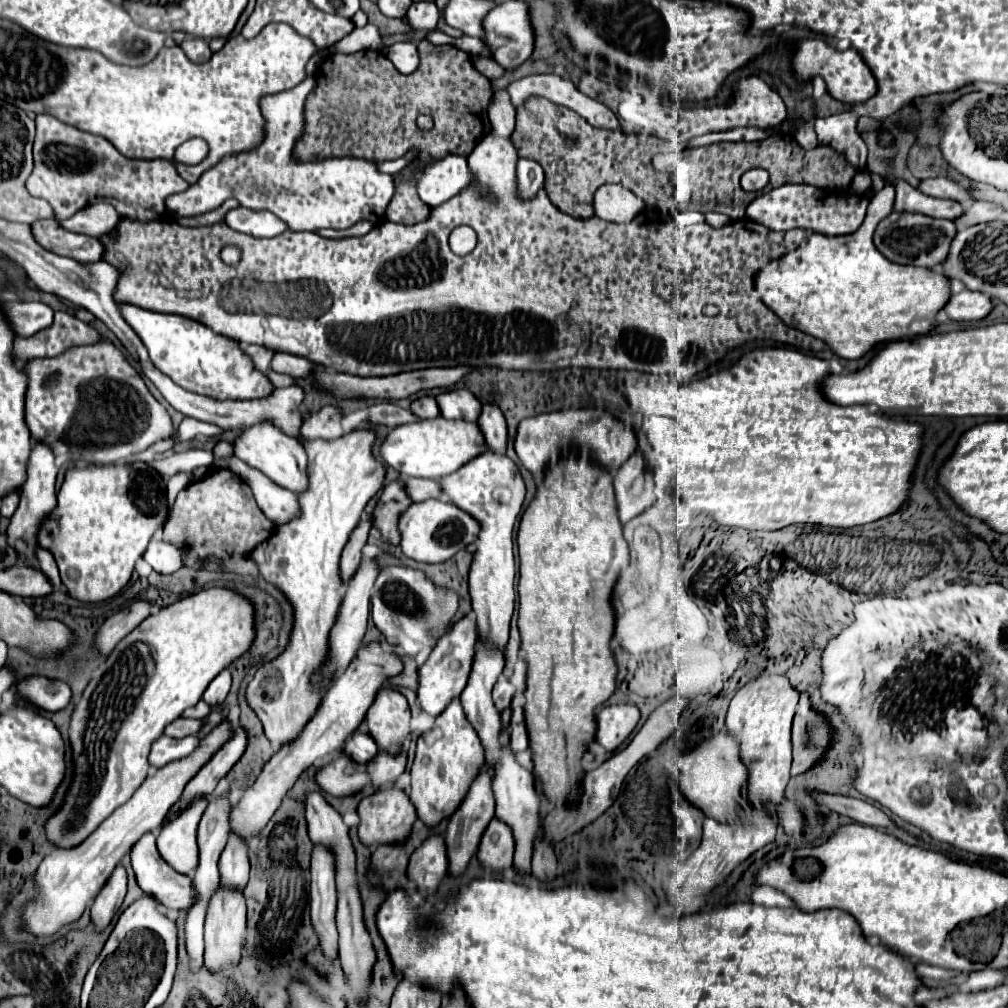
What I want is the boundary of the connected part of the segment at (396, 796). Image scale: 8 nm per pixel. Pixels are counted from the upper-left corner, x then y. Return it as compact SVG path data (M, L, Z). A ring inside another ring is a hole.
M397 788L379 790L373 796L367 796L359 802L359 840L365 846L379 844L401 844L413 832L413 824L417 822L417 812L409 800L409 796Z

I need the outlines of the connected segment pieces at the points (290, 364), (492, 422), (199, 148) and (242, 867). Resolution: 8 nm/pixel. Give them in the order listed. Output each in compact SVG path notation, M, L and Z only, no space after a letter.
M275 354L271 368L275 372L283 372L283 374L291 374L295 378L307 378L311 376L311 372L315 372L315 368L319 368L317 364L313 364L311 360L305 360L301 356L293 356L293 354Z
M483 404L477 424L485 434L489 448L495 452L503 452L507 444L507 424L503 412L495 404Z
M193 138L181 144L175 151L174 157L183 157L183 162L201 162L201 158L205 158L208 151L208 144L205 140Z
M229 832L229 842L219 858L219 872L221 880L233 888L245 888L249 878L249 856L247 856L247 842L235 832Z

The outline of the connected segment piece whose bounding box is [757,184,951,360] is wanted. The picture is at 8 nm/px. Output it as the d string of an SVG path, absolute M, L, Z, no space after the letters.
M885 184L883 190L875 192L863 228L853 232L851 236L825 236L815 234L807 244L799 246L795 252L783 256L781 264L763 266L757 274L757 292L761 300L791 328L811 334L823 340L835 354L847 360L859 360L875 346L905 340L909 336L929 334L937 322L935 316L951 298L951 284L941 270L933 268L917 268L917 266L901 266L889 262L873 244L873 232L877 224L893 212L895 188Z

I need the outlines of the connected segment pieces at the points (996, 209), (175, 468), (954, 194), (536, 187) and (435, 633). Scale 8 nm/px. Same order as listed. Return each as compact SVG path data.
M975 202L967 208L963 218L955 220L955 224L959 224L959 230L963 230L963 228L971 228L971 226L981 224L981 222L999 220L1003 214L1005 214L1005 210L993 202Z
M187 450L187 452L173 454L163 460L153 460L149 462L149 466L163 478L163 482L167 482L171 476L179 472L191 472L197 466L213 466L213 452Z
M931 178L931 180L923 180L919 190L927 196L935 196L935 198L949 198L955 200L959 204L971 204L973 202L973 194L967 188L961 188L957 182L949 180L949 178Z
M519 158L517 162L517 190L521 200L531 200L543 188L543 170L537 162Z
M385 566L381 568L373 592L371 592L371 616L375 626L381 630L383 638L397 648L403 656L417 656L425 648L433 648L439 636L443 636L451 628L451 618L457 610L457 594L447 588L435 586L423 572L407 568L407 566Z

